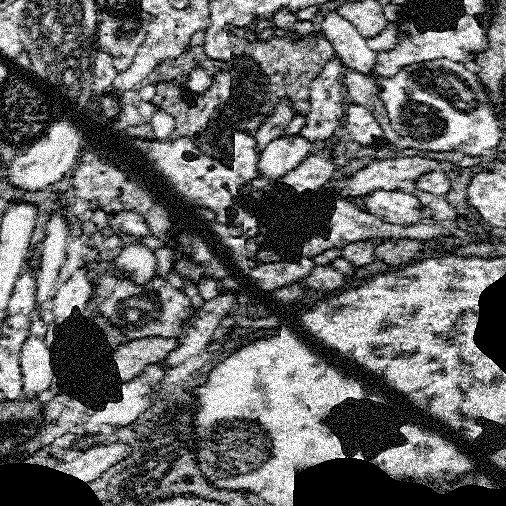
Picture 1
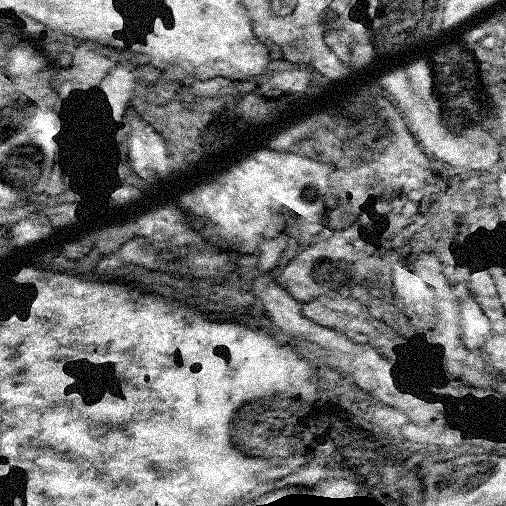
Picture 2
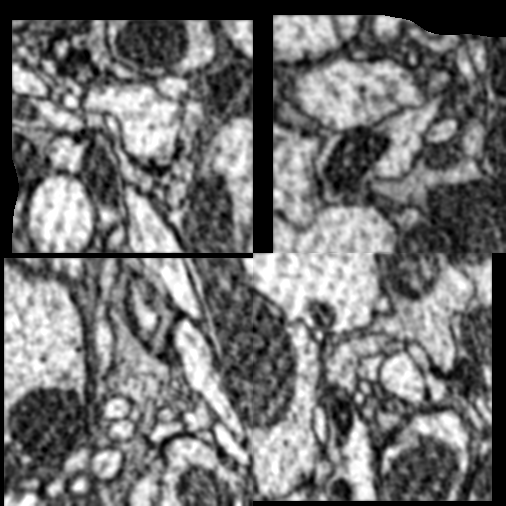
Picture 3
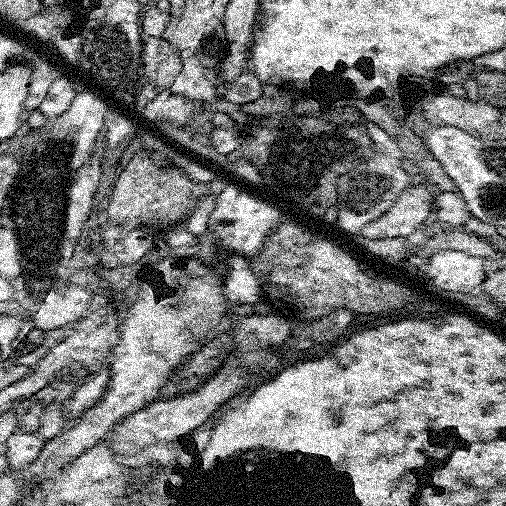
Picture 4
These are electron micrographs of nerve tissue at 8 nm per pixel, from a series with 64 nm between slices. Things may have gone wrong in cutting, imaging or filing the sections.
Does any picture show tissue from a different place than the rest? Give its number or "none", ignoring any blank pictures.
3

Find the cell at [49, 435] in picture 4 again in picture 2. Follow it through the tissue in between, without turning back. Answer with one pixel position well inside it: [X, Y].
[445, 336]

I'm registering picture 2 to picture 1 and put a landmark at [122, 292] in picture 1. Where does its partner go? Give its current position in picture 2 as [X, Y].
[348, 255]

